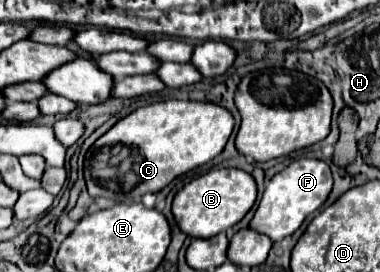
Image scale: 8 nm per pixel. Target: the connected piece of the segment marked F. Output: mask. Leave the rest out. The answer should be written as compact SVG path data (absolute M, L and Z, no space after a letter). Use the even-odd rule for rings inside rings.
M314 158L294 160L288 168L278 172L266 186L264 196L250 222L250 228L254 228L260 234L266 234L272 242L292 236L302 226L302 222L326 202L326 198L332 192L332 186L334 186L334 180L326 162L314 160Z

